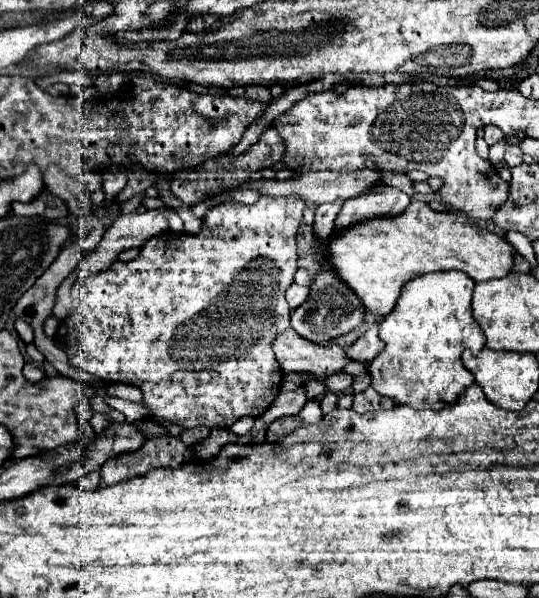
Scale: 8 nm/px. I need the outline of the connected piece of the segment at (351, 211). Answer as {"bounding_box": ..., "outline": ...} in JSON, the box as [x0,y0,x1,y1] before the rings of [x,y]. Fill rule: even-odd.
{"bounding_box":[336,182,410,226],"outline":[[[378,182],[360,196],[354,196],[344,202],[342,212],[336,218],[336,226],[352,226],[354,222],[360,222],[362,218],[370,218],[376,214],[400,214],[408,202],[410,196],[406,192]]]}

